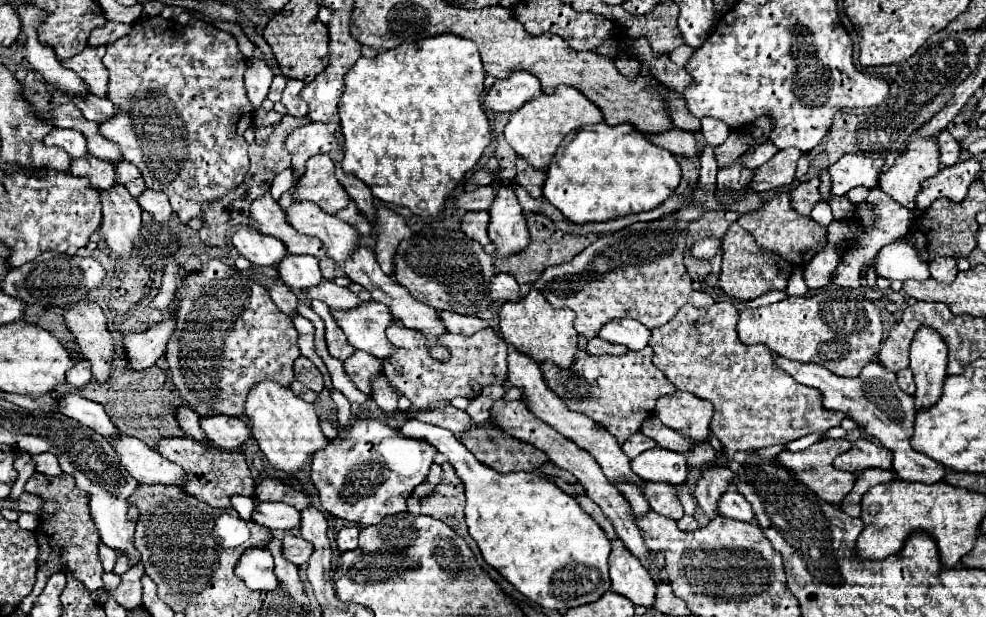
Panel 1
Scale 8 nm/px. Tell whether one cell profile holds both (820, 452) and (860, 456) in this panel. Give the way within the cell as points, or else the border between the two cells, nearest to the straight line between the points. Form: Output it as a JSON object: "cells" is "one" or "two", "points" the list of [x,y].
{"cells":"two","points":[[853,443],[852,450],[838,456],[834,460],[833,465],[841,471],[848,471],[857,476]]}

